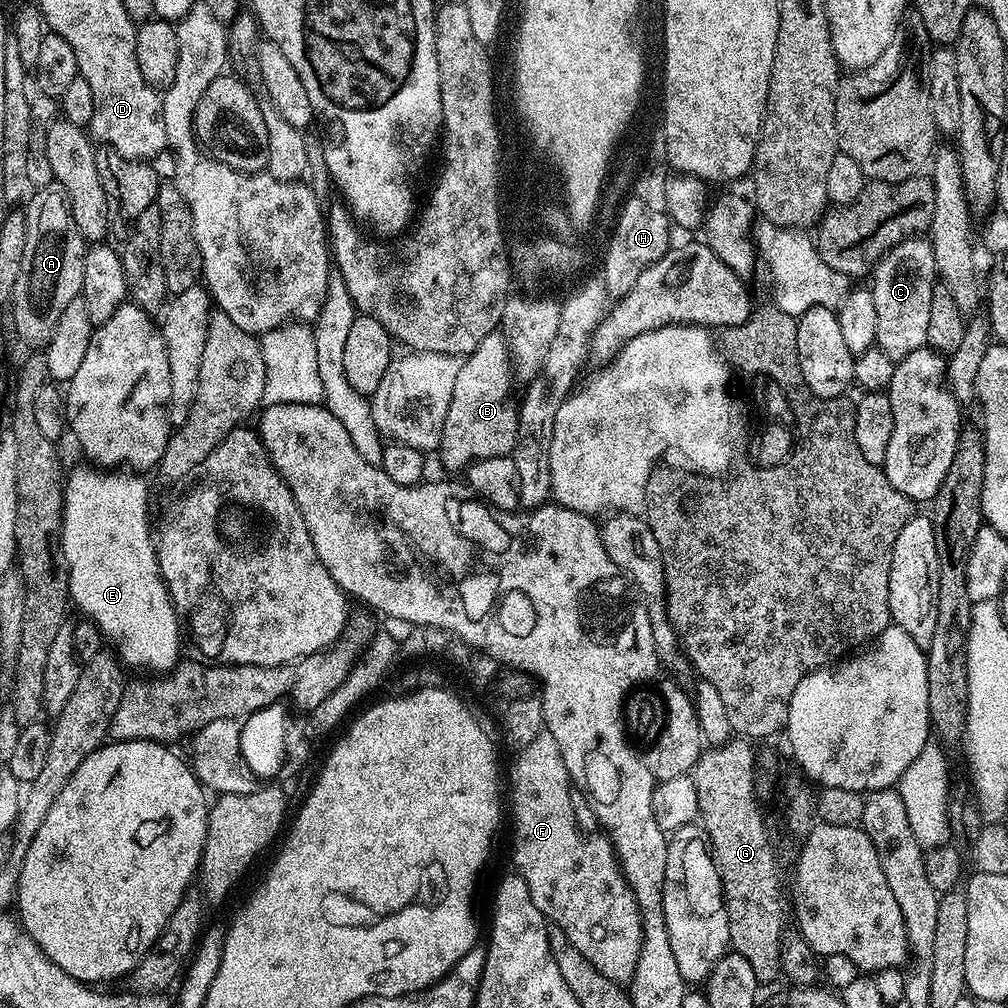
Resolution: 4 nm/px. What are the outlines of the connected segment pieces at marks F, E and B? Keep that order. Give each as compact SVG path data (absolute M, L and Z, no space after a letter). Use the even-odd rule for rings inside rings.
M542 730L534 742L526 742L526 746L519 749L515 756L512 773L508 776L508 784L512 787L512 860L516 863L515 871L526 882L530 898L534 898L534 906L538 906L544 919L560 926L565 939L602 975L621 986L627 985L634 974L644 941L644 924L640 921L636 895L618 867L612 843L607 835L585 834L576 824L574 806L570 802L574 788L554 734Z
M84 466L88 468L76 468L67 473L64 481L64 515L60 517L60 535L58 537L58 552L62 557L63 567L68 577L68 594L73 605L76 604L85 612L83 614L89 621L92 621L100 629L105 637L108 636L116 643L115 651L119 659L125 665L132 668L149 668L154 674L167 674L176 667L180 656L180 628L182 632L182 620L176 608L172 605L172 599L160 576L160 563L156 560L156 544L154 543L154 532L148 529L148 484L145 477L140 474L133 474L128 470L101 470L96 466Z
M495 331L482 338L479 346L463 357L463 362L454 382L454 398L450 398L450 410L446 410L446 426L438 449L441 462L452 472L467 469L476 460L511 456L520 421L514 396L512 400L512 358L508 355L508 344L503 335Z

